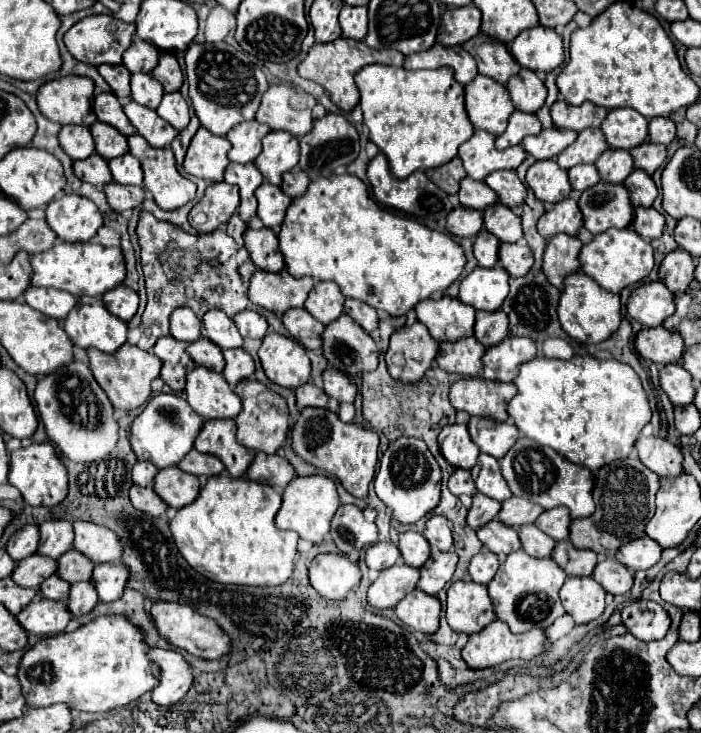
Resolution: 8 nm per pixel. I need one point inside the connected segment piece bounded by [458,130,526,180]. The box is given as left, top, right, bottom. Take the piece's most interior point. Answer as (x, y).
(480, 157)

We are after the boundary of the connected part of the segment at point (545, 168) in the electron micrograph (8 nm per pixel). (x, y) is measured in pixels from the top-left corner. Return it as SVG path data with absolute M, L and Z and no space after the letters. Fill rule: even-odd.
M556 160L534 162L526 172L526 182L534 190L536 198L546 204L554 204L568 198L572 190L568 182L568 172L560 168Z

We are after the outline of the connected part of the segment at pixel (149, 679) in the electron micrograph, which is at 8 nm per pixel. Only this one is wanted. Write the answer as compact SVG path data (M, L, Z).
M98 616L70 634L42 638L24 654L18 668L18 680L22 684L22 692L26 694L28 706L52 706L62 702L82 712L108 712L138 700L146 692L152 692L154 686L158 686L158 666L146 658L148 648L140 648L144 640L146 632L132 624L126 616Z

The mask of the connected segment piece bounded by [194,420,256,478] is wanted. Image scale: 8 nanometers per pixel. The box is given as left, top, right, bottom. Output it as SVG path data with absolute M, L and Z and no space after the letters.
M206 420L194 442L194 448L220 458L228 474L234 478L240 478L256 456L256 452L244 448L236 440L234 420Z

